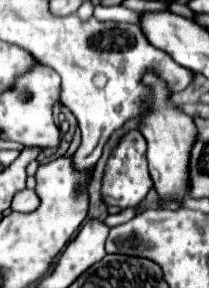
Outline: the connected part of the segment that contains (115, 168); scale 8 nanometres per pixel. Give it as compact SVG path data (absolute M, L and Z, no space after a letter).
M130 130L124 134L118 142L118 146L110 152L110 158L104 168L102 176L102 202L106 206L120 206L120 208L132 208L140 204L146 194L152 188L152 178L148 172L148 162L146 159L147 144L138 130Z

